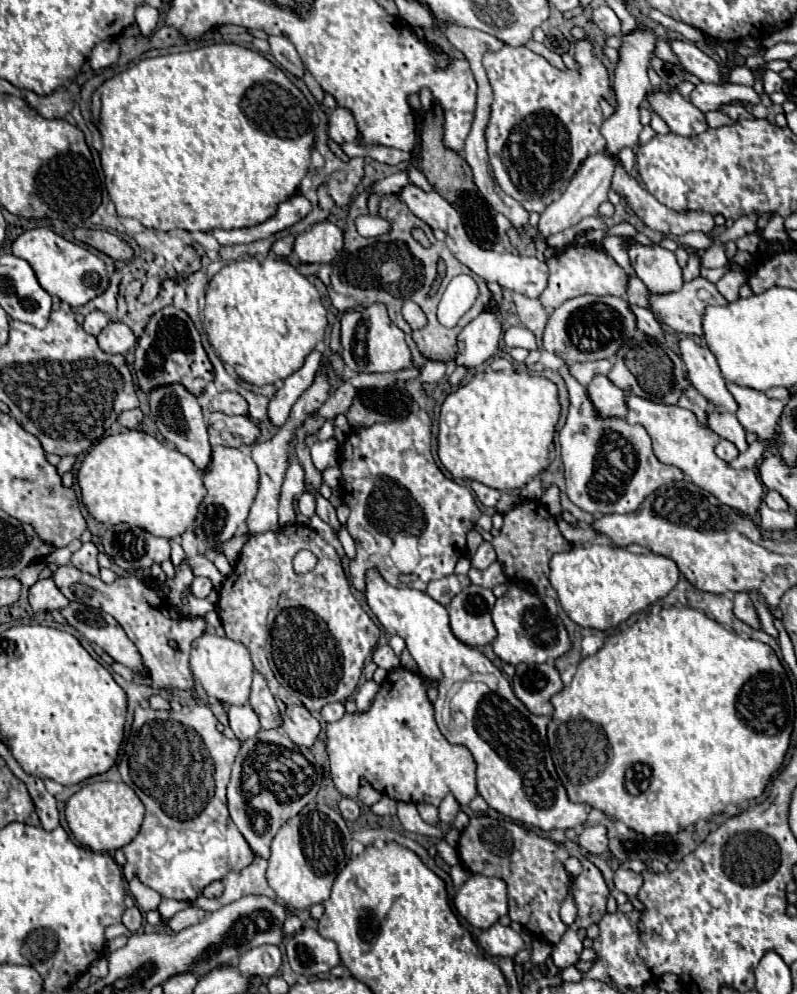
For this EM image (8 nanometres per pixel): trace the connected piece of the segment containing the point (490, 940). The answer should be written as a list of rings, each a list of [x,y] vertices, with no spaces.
[[[499,922],[487,930],[481,930],[477,942],[489,956],[515,958],[515,954],[525,948],[523,938],[511,926],[501,926]]]

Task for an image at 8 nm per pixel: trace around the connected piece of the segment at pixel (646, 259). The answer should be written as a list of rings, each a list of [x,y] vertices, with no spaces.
[[[623,238],[623,248],[629,254],[631,266],[637,272],[637,278],[655,292],[673,292],[683,286],[681,266],[675,260],[675,254],[663,248],[661,244],[639,244],[633,238]]]

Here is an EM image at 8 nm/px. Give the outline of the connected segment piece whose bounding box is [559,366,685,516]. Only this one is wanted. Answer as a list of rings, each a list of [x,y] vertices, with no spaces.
[[[565,366],[559,374],[569,390],[569,412],[567,422],[559,432],[559,442],[565,468],[565,488],[573,504],[593,516],[635,512],[651,492],[685,478],[677,466],[661,464],[655,458],[651,438],[643,426],[633,426],[621,418],[597,418],[597,412],[587,398],[587,390]]]

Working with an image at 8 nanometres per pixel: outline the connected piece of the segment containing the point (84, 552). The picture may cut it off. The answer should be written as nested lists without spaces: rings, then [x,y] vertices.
[[[93,542],[83,544],[73,556],[71,556],[71,564],[75,568],[79,568],[81,572],[87,572],[91,576],[99,576],[99,564],[97,564],[97,546]]]

